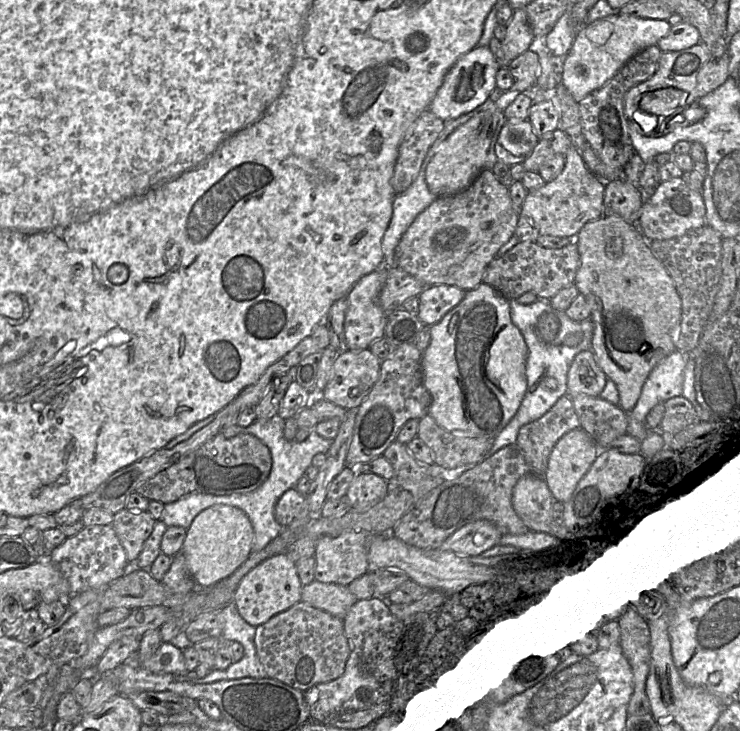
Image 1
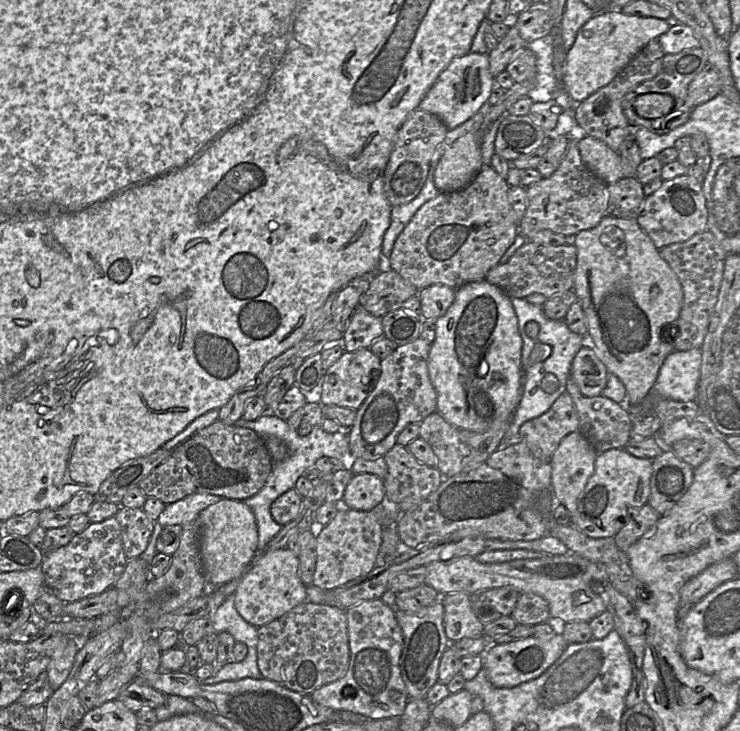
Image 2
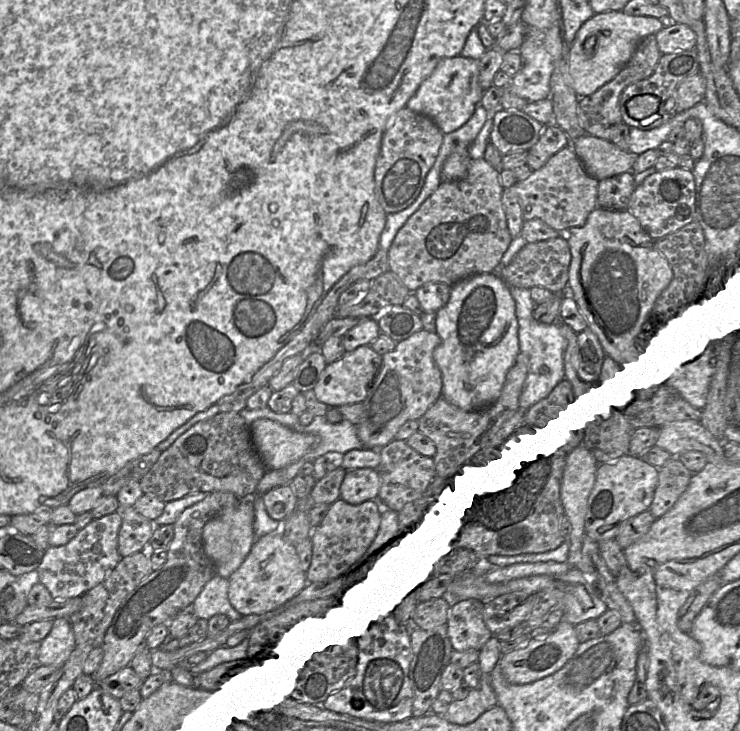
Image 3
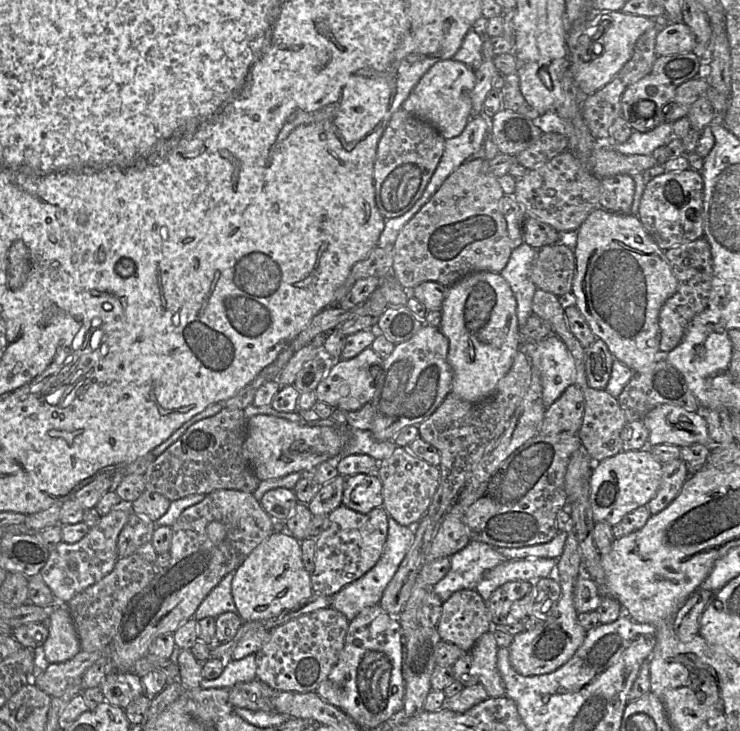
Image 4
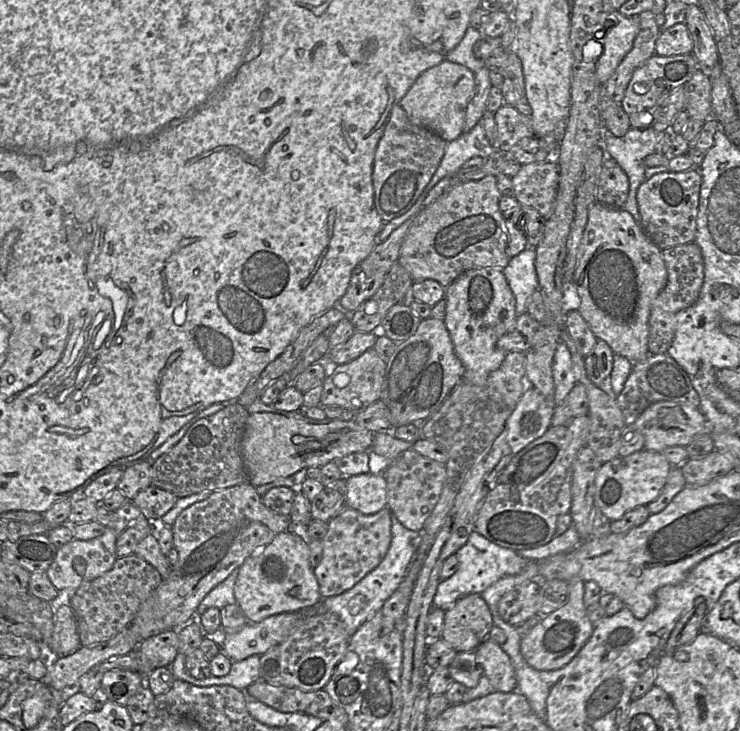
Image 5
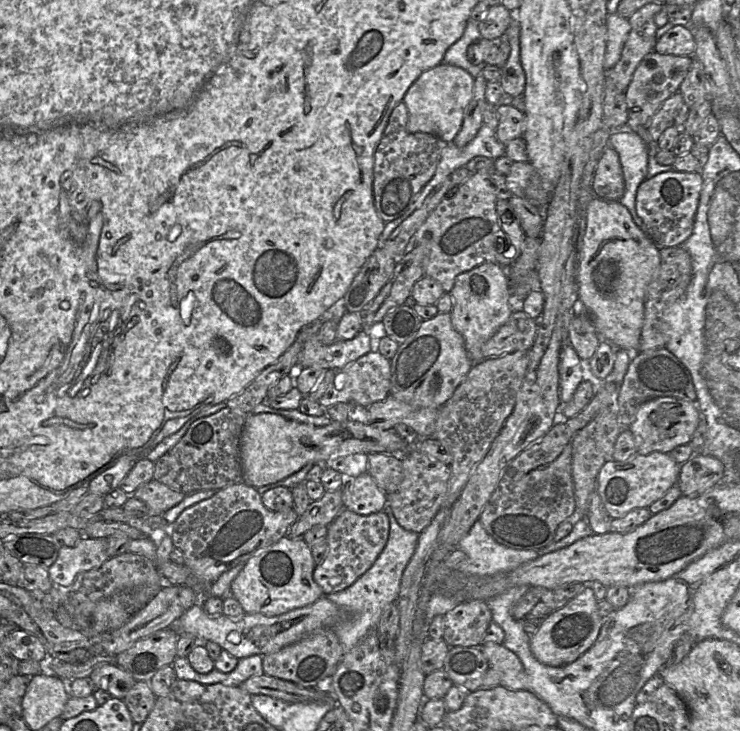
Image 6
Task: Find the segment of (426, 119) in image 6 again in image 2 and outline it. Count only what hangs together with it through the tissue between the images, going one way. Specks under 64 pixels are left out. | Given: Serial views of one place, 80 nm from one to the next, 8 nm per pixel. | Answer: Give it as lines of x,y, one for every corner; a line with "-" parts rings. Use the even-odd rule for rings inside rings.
486,53
455,57
441,72
436,82
421,100
418,109
437,116
447,127
454,129
472,117
487,101
494,84

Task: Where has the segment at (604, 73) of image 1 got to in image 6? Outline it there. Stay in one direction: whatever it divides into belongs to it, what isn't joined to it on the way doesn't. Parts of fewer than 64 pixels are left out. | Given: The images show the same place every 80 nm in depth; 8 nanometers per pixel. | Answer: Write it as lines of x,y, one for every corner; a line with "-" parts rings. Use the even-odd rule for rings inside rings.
618,13
607,15
607,46
604,58
604,69
612,69
621,58
622,50
631,30
627,18

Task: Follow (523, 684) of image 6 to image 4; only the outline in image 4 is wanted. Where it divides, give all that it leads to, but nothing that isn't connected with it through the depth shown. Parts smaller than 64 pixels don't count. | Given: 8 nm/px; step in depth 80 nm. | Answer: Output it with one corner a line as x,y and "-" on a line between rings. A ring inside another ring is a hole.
491,630
481,635
470,650
473,673
491,698
505,695
505,685
497,667
497,653
498,645

